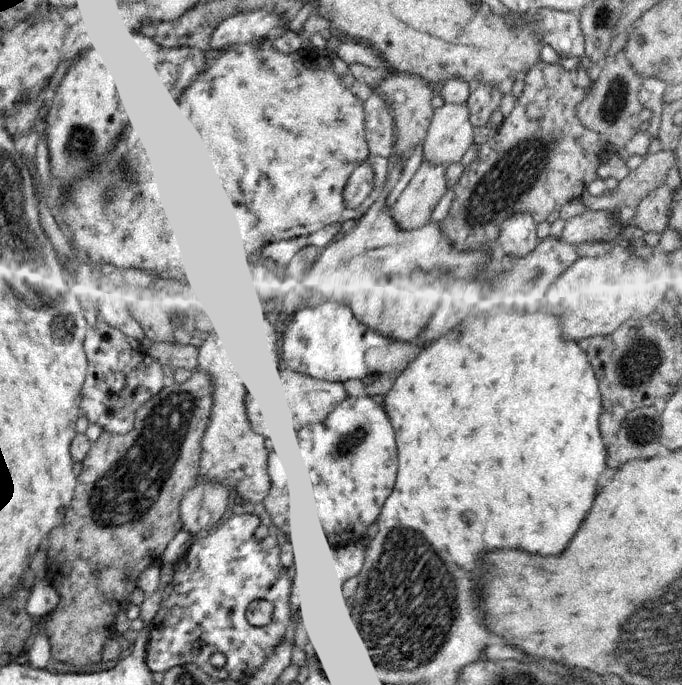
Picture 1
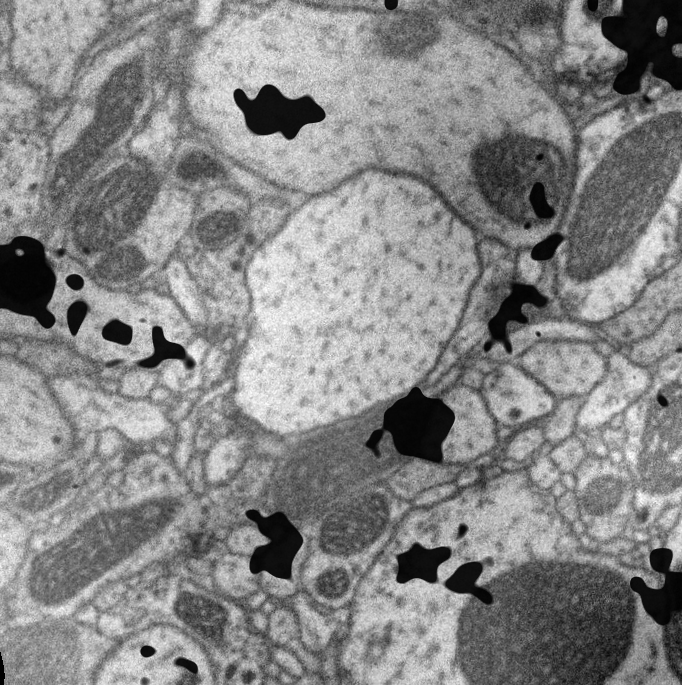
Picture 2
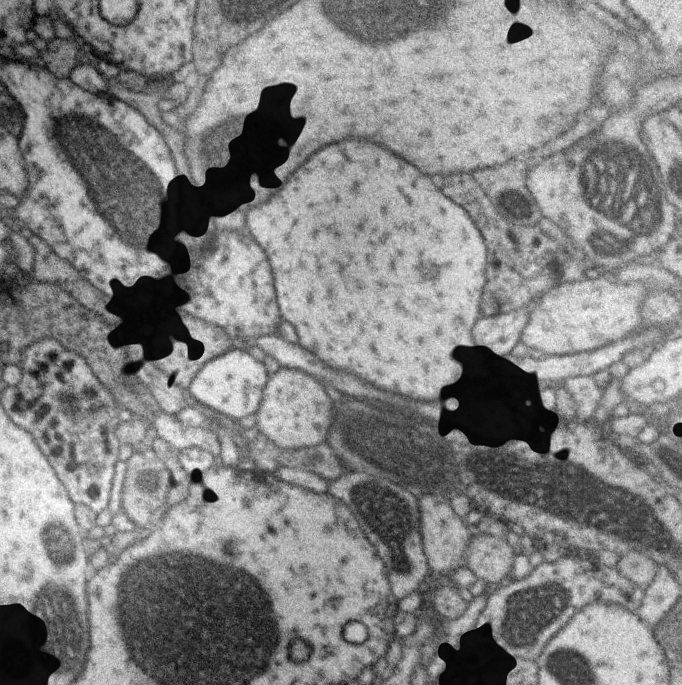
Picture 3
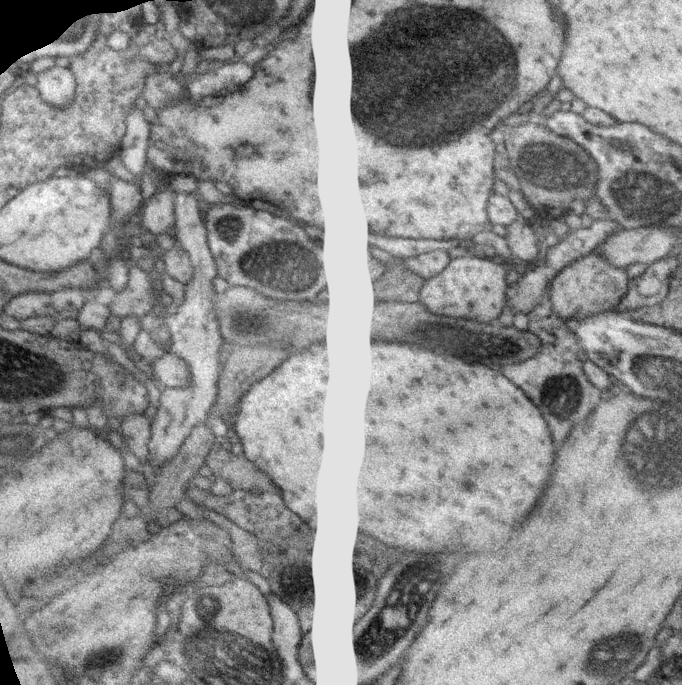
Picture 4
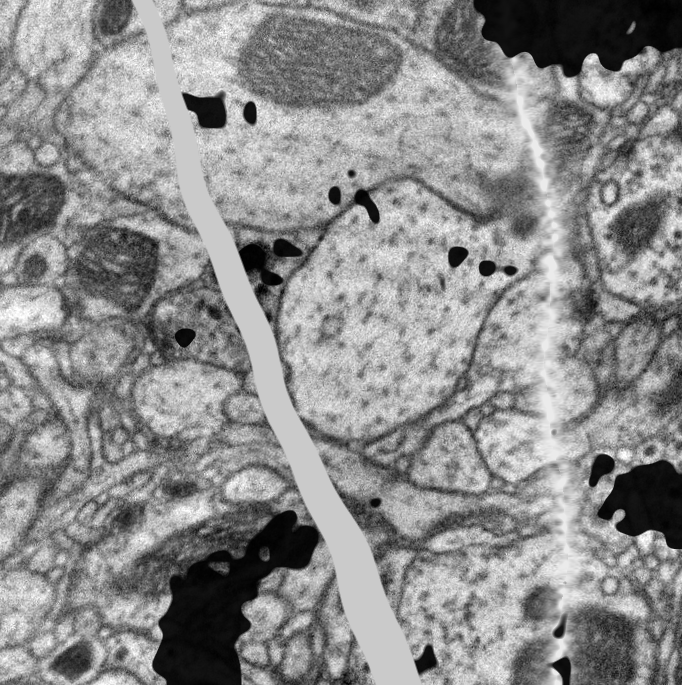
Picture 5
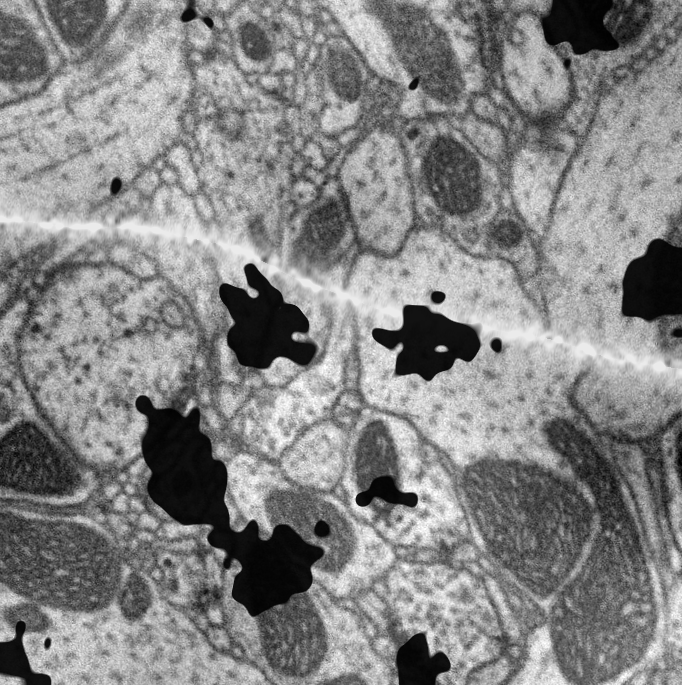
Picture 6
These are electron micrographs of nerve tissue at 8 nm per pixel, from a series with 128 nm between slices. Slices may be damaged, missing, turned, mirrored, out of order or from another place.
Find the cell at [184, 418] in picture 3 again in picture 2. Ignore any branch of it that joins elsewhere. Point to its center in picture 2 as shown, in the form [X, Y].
[524, 445]

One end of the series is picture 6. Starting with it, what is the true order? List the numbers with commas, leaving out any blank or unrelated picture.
6, 1, 5, 3, 2, 4

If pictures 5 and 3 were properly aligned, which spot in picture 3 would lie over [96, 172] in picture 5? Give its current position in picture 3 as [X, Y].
[633, 99]

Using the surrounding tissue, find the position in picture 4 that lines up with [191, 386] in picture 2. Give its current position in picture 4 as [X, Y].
[212, 470]

